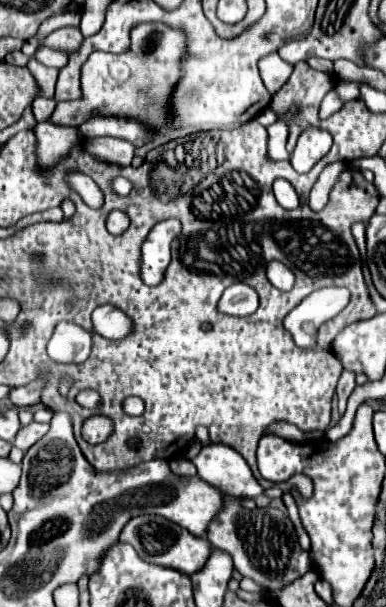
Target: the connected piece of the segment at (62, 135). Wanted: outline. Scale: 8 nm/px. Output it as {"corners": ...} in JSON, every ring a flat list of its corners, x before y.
{"corners":[[39,122,33,128,33,132,37,138,37,146,35,146,37,163,45,173,65,159,72,147,81,141,77,128,51,126,49,122]]}

